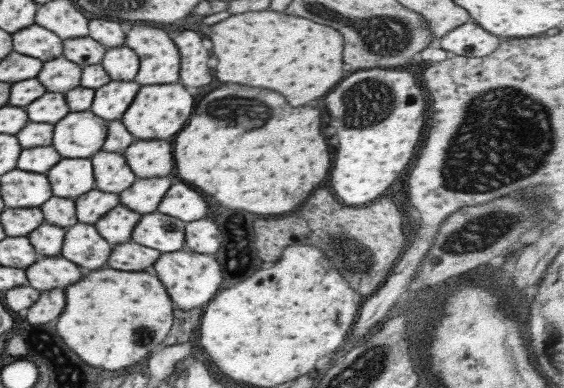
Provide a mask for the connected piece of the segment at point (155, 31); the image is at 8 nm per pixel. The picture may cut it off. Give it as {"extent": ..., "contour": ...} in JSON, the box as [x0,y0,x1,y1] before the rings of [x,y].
{"extent":[126,26,180,86],"contour":[[[132,26],[126,34],[126,46],[140,58],[135,81],[140,86],[178,82],[180,56],[174,42],[160,28]]]}

